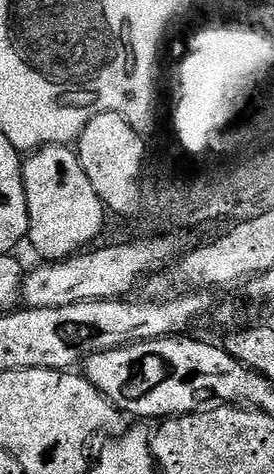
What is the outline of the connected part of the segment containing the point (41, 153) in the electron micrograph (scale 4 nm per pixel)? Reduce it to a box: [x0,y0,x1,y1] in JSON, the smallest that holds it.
[23,145,105,262]

